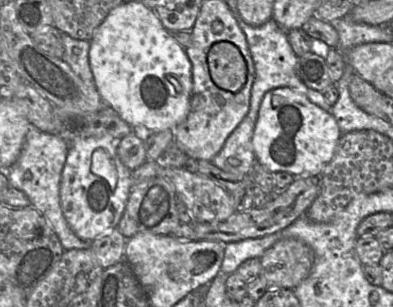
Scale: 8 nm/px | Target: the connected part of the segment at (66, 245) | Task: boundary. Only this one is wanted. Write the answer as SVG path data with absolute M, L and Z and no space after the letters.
M31 127L16 162L8 169L1 170L6 170L9 187L24 192L31 206L45 217L59 237L64 250L87 249L91 247L92 241L83 240L73 232L64 217L60 202L60 184L69 143L57 134L46 133Z

